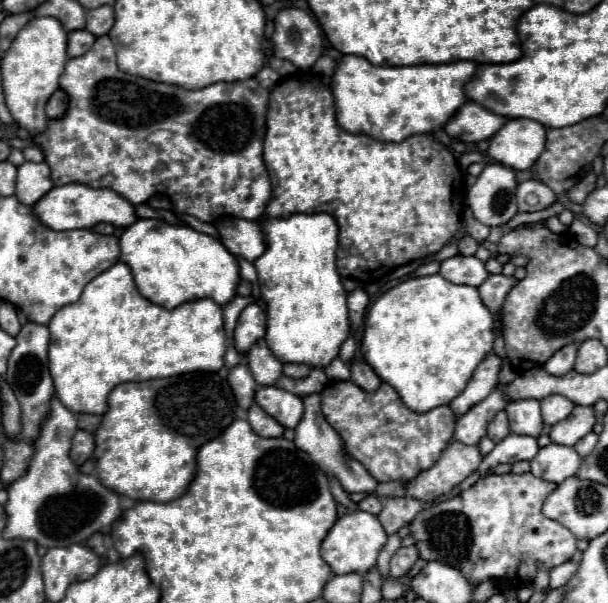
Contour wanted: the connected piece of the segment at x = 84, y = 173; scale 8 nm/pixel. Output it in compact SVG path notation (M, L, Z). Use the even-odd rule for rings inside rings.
M103 35L97 37L93 47L85 55L67 61L61 75L61 89L67 89L69 111L63 119L51 119L49 127L41 135L33 137L51 167L51 179L55 185L87 183L91 187L107 187L133 205L145 203L157 191L165 191L177 213L193 215L199 221L207 223L213 223L221 215L257 221L265 213L265 207L271 199L269 173L263 163L269 89L261 87L255 79L215 83L203 89L183 89L177 85L155 83L119 71L115 63L113 41L109 39L109 35ZM149 131L193 135L205 147L205 151L197 153L189 161L173 163L163 149L147 143Z

